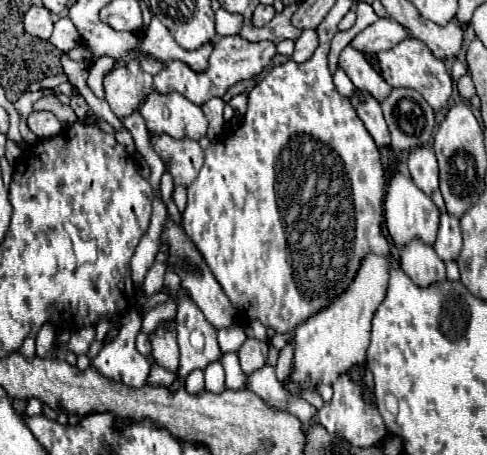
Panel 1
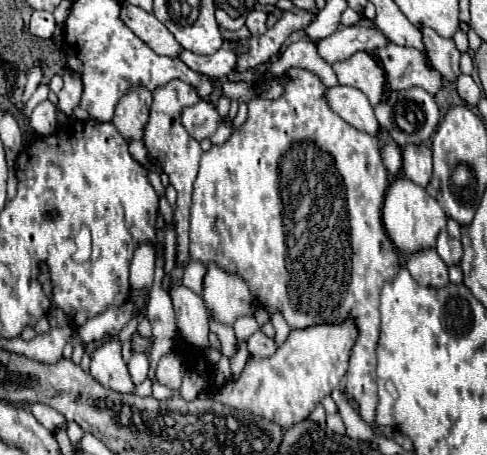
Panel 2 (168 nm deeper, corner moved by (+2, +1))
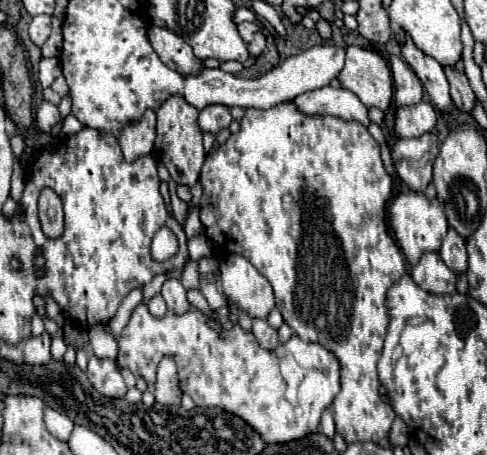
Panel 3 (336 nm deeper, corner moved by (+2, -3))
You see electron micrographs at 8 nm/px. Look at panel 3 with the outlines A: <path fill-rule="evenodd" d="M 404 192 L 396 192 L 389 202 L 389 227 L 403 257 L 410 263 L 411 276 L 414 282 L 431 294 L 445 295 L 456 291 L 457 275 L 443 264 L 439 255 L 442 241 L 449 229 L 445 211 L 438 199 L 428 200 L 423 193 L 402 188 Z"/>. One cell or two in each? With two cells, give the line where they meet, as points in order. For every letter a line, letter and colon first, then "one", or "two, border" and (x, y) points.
A: two, border (438, 252), (426, 251), (412, 267)

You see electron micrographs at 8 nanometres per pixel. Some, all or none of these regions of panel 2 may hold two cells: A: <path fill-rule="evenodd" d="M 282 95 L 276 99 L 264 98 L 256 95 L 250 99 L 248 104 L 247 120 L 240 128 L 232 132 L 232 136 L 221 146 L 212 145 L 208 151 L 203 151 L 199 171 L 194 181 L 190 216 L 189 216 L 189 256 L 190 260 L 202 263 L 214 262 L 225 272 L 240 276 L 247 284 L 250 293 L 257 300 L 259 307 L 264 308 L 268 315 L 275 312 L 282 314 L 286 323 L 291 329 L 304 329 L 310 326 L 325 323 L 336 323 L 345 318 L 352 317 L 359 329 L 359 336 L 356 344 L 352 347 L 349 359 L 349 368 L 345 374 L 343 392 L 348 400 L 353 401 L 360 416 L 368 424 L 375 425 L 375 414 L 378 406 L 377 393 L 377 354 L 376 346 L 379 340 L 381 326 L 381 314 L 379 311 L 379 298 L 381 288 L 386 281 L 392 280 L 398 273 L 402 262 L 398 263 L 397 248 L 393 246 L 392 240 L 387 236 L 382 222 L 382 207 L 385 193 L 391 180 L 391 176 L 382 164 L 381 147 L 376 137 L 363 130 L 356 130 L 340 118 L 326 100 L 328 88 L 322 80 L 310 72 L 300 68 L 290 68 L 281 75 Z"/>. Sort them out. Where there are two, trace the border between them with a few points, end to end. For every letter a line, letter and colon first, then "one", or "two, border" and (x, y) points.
A: one

